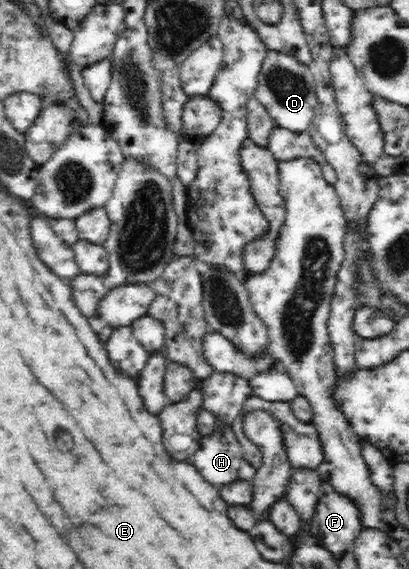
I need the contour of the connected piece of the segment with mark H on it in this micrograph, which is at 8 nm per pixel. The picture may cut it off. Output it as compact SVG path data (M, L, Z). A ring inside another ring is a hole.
M229 426L201 438L200 443L201 449L193 453L193 463L209 483L227 485L253 479L256 466L245 459L237 436Z

